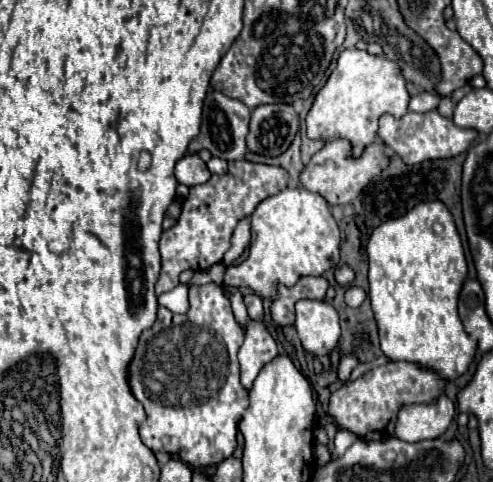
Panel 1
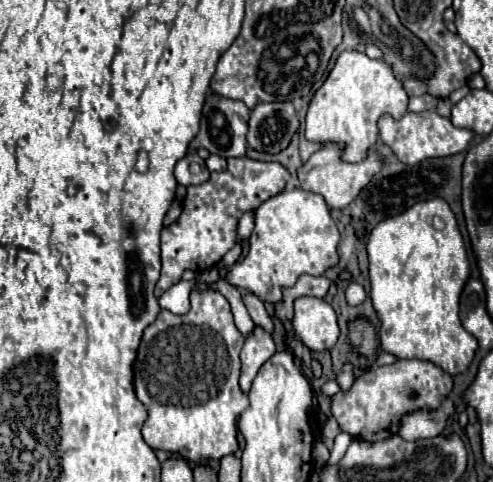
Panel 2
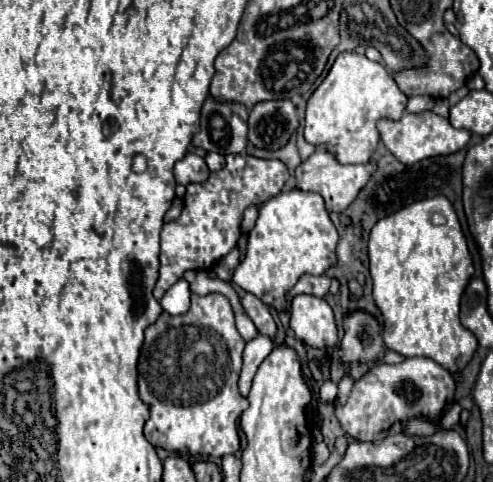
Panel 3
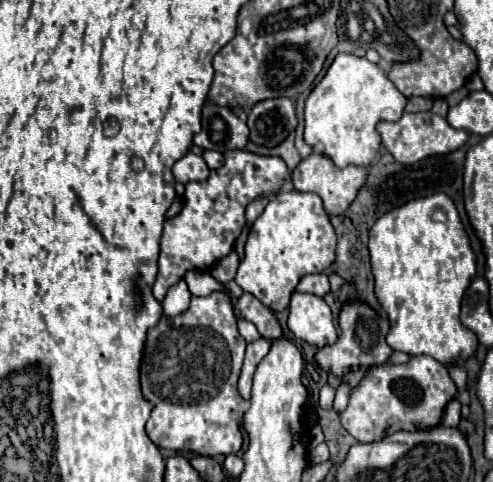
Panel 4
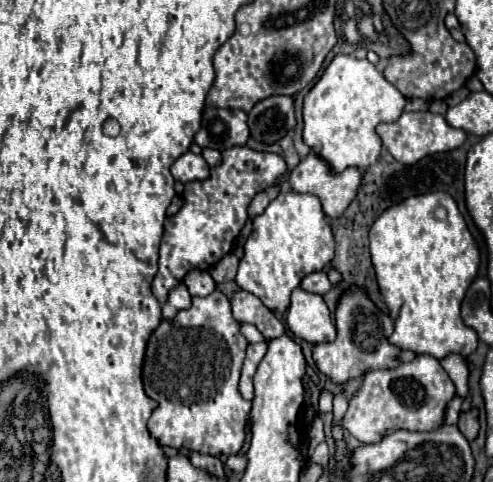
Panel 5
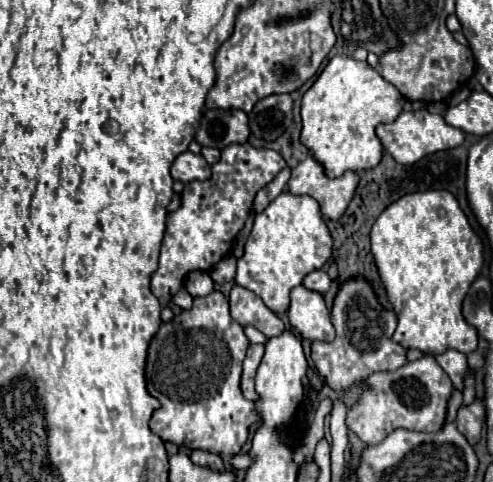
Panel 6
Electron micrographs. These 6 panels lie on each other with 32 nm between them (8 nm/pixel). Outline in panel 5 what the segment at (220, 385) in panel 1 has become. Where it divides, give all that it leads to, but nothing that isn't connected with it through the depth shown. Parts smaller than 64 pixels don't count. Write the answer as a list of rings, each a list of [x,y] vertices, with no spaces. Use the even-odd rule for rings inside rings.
[[[214,290],[206,298],[192,298],[192,306],[188,310],[178,312],[172,320],[162,320],[150,336],[142,374],[146,394],[158,402],[158,408],[148,420],[148,430],[162,446],[214,456],[238,454],[246,440],[248,414],[252,410],[252,404],[244,400],[238,390],[246,346],[248,340],[242,336],[240,324],[232,318],[230,300],[220,290]]]

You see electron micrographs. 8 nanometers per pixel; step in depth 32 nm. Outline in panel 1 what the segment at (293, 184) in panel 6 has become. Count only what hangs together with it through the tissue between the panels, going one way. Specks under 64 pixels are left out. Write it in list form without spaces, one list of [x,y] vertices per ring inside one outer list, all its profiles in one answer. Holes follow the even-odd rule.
[[[346,140],[326,142],[326,146],[320,152],[316,152],[312,156],[312,160],[300,172],[300,184],[310,192],[322,194],[330,206],[340,206],[340,204],[352,202],[362,192],[362,188],[388,166],[388,156],[384,154],[382,142],[370,144],[364,150],[364,154],[356,160],[352,160],[348,154],[350,154],[350,144]]]

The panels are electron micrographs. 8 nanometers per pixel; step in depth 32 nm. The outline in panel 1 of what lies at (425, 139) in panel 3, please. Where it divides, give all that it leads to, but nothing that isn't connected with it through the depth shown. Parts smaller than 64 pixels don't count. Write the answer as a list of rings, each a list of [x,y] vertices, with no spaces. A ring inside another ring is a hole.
[[[436,110],[418,114],[418,112],[408,112],[402,118],[392,118],[390,114],[384,114],[380,118],[380,130],[378,136],[386,146],[390,146],[406,164],[420,164],[424,160],[436,160],[436,158],[450,158],[462,154],[470,142],[476,138],[474,130],[468,128],[458,128],[452,120],[440,116]]]

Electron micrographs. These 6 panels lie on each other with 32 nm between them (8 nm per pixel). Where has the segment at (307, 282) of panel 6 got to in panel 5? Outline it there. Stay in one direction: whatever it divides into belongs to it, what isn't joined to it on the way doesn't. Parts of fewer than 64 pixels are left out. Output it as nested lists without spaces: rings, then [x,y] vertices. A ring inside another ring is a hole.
[[[312,272],[302,280],[300,288],[308,290],[308,292],[316,292],[316,294],[326,294],[330,290],[330,280],[328,280],[326,272]]]

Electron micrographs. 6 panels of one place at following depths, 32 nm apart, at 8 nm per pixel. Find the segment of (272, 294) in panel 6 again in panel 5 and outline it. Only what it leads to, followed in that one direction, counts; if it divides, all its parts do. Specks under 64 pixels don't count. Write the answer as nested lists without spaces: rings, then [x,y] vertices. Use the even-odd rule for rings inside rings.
[[[280,192],[268,208],[254,218],[252,234],[248,236],[244,244],[244,256],[238,266],[236,284],[252,294],[256,294],[264,306],[268,306],[272,312],[286,312],[290,304],[290,292],[300,284],[300,280],[310,274],[322,270],[330,260],[334,258],[334,236],[328,226],[328,220],[322,212],[320,200],[312,194],[294,194],[294,192]]]

